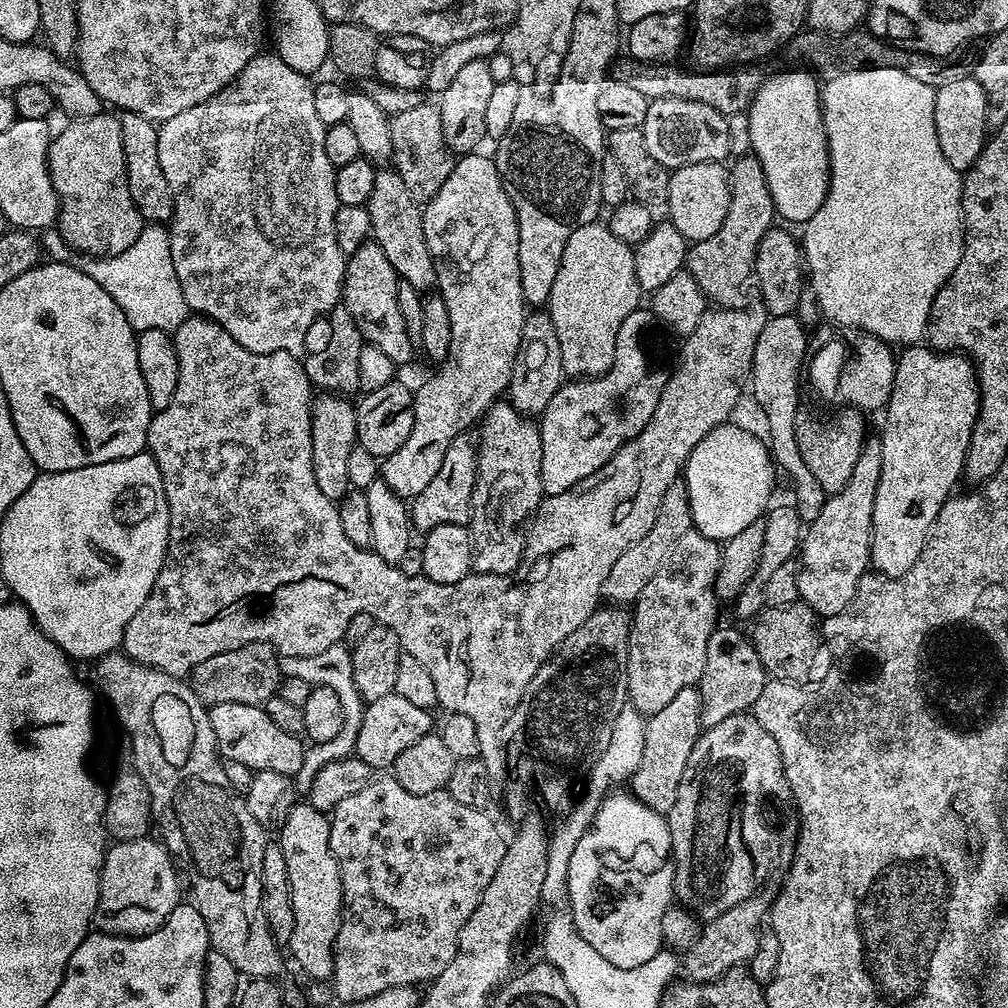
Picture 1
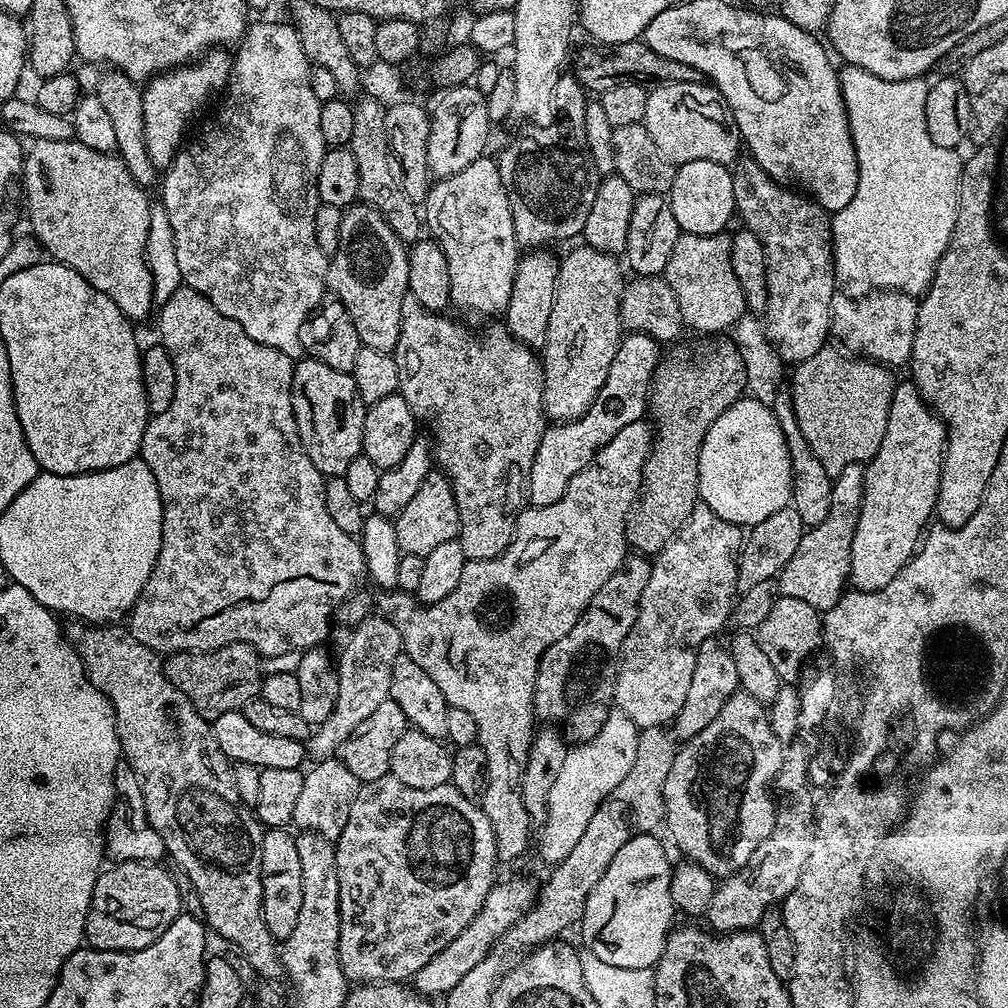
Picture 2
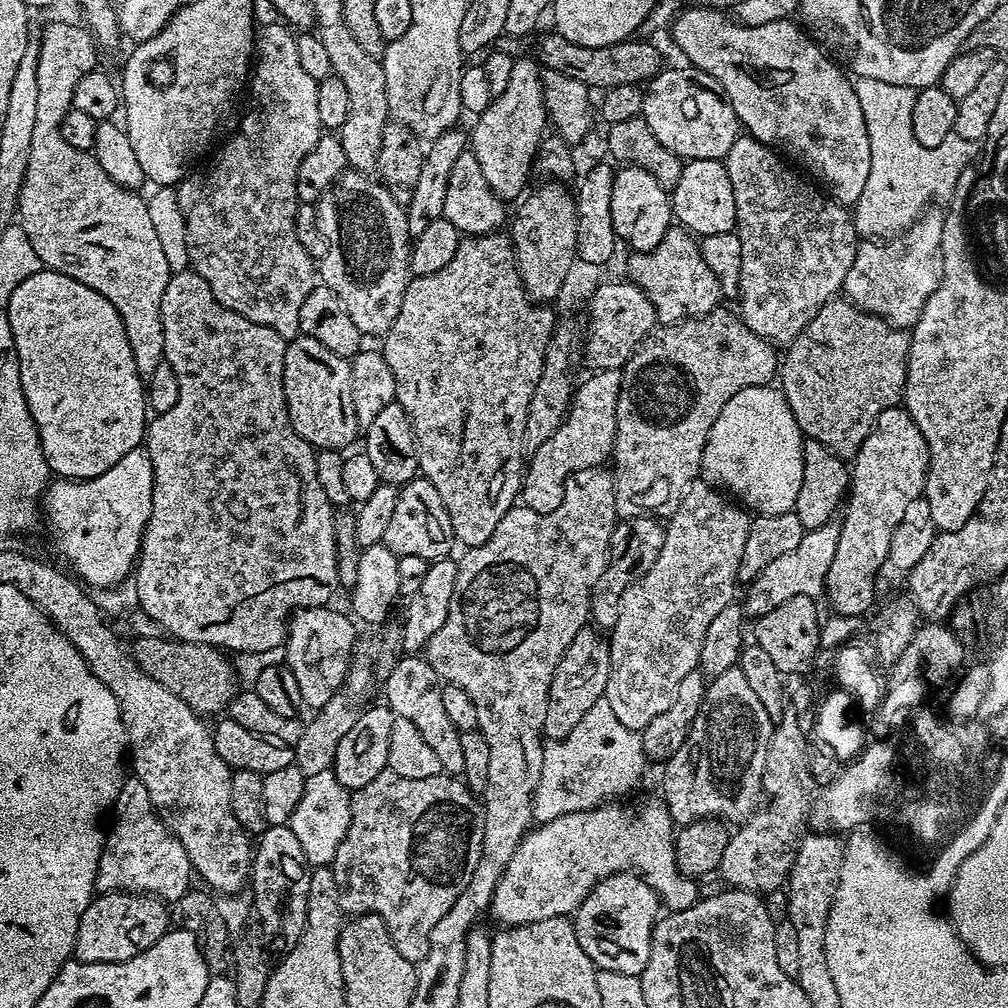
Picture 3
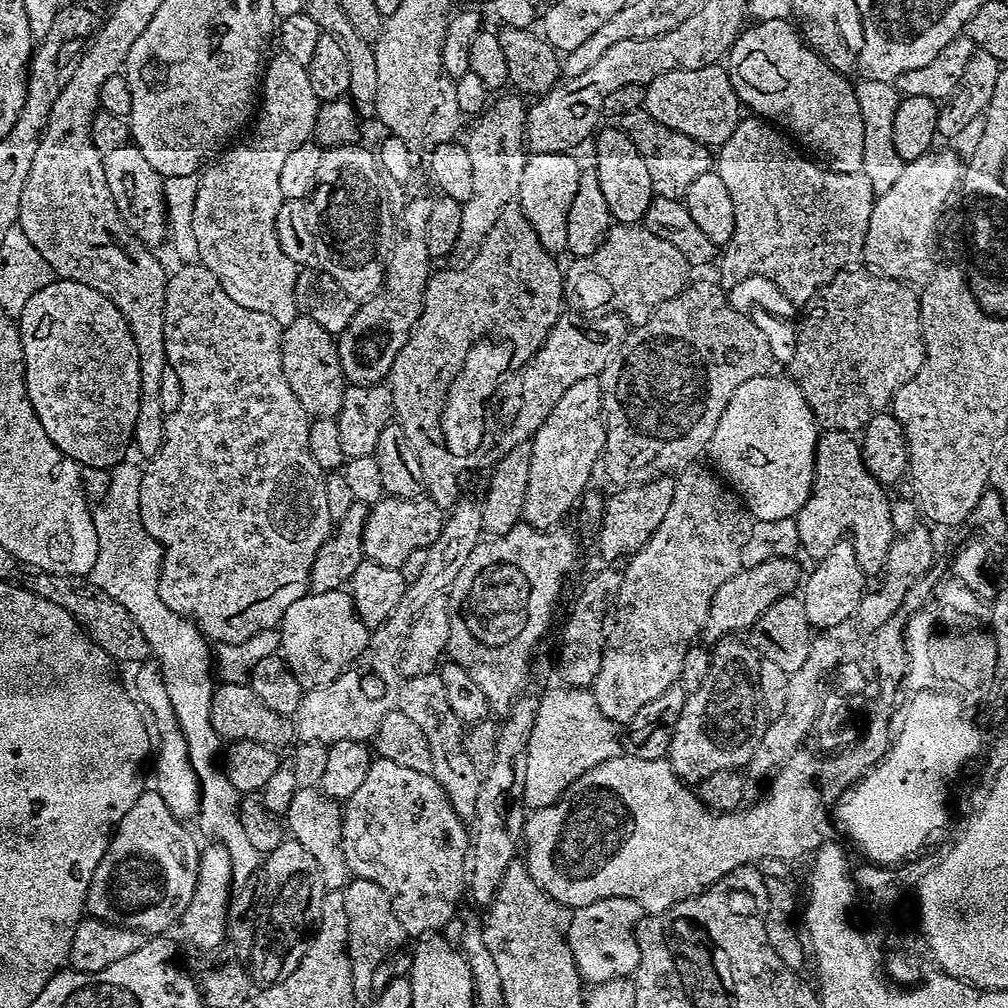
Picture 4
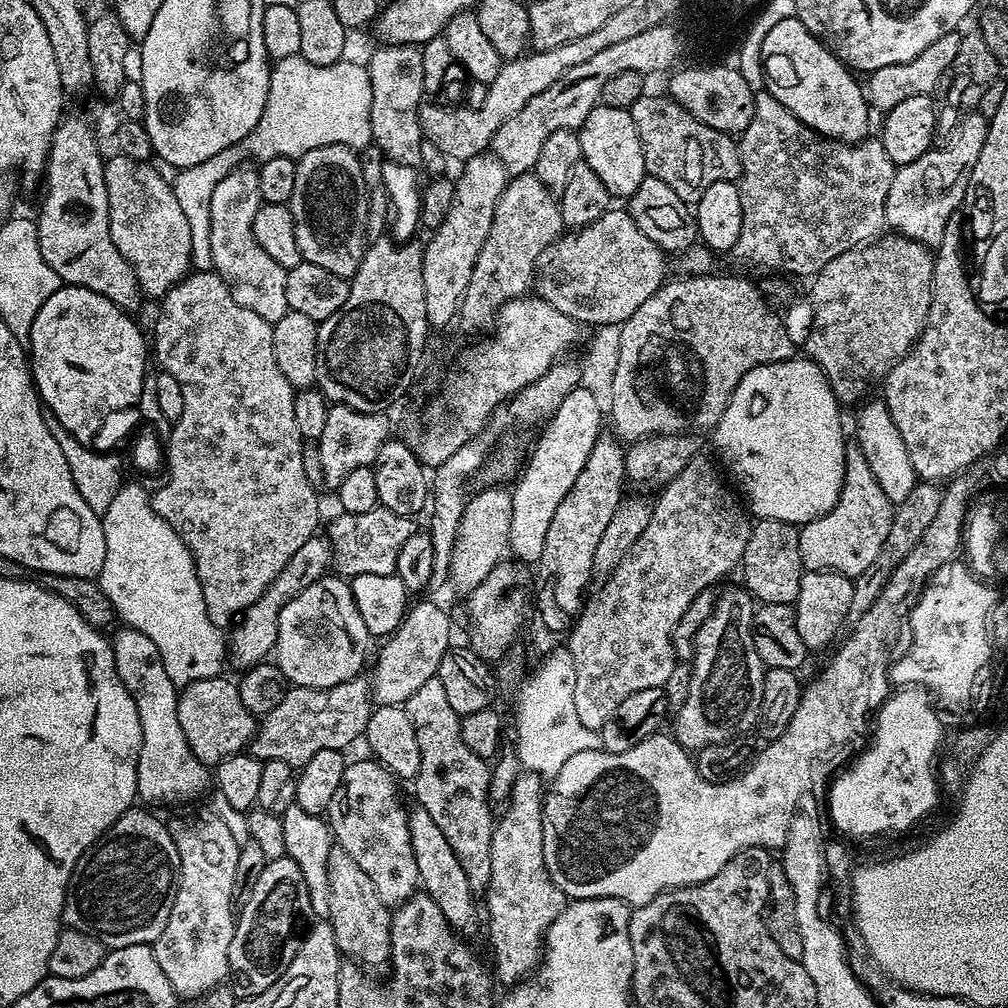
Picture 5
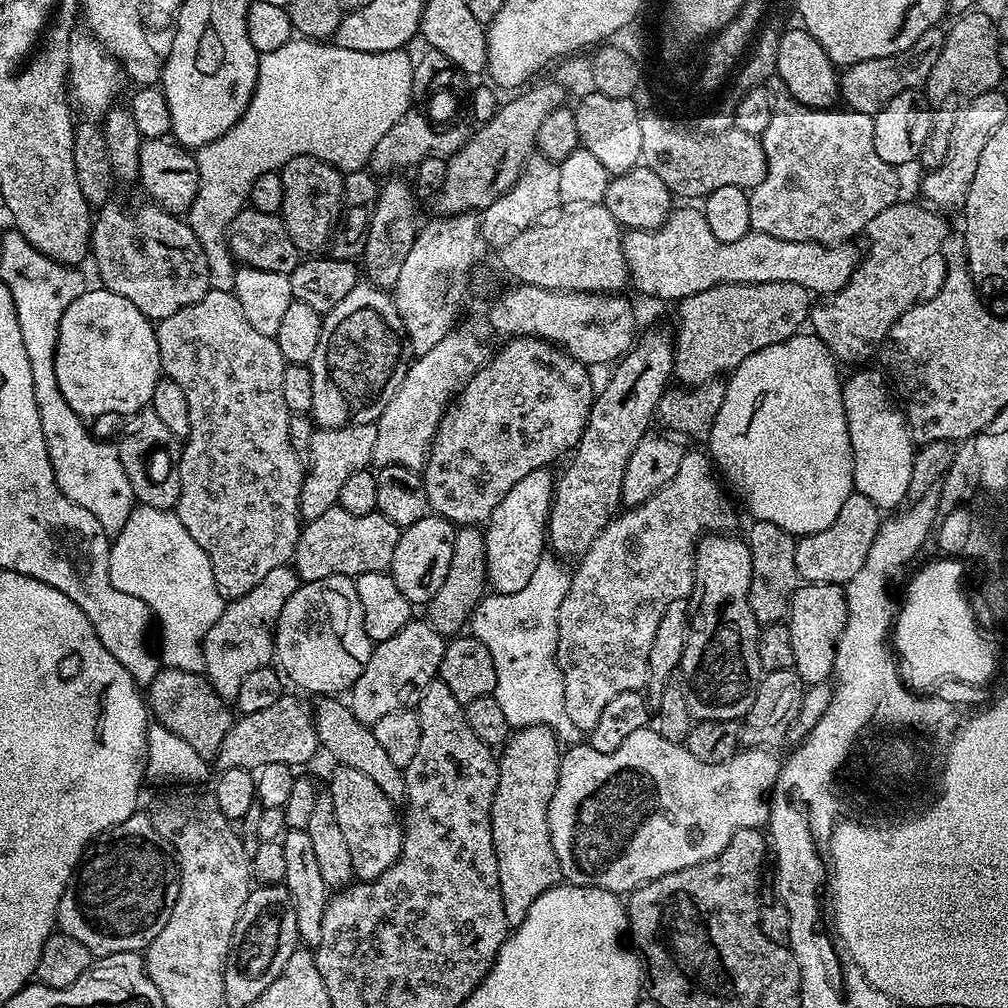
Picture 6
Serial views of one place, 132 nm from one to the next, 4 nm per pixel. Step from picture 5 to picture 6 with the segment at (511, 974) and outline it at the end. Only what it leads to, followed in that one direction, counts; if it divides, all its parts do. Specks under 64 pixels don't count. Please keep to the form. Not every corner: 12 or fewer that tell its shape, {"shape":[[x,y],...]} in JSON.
{"shape":[[539,724],[498,756],[492,837],[519,926],[562,880],[548,825],[562,744]]}

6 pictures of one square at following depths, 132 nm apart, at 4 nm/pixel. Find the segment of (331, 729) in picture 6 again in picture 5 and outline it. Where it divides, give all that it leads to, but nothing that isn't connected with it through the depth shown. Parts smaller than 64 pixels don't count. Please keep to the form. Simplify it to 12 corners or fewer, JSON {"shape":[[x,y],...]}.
{"shape":[[408,808],[423,891],[457,936],[482,912],[433,809]]}

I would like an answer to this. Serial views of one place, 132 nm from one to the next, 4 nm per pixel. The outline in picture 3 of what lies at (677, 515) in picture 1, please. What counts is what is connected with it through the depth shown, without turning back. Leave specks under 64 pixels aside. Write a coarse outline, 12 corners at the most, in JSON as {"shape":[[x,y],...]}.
{"shape":[[735,311],[653,328],[624,364],[620,520],[701,475],[722,406],[777,375]]}

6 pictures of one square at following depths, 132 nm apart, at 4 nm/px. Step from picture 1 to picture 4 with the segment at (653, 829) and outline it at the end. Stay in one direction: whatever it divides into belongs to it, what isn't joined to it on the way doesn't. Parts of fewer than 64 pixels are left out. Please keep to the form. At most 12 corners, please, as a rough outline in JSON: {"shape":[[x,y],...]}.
{"shape":[[630,898],[577,911],[568,946],[581,977],[601,984],[638,966]]}

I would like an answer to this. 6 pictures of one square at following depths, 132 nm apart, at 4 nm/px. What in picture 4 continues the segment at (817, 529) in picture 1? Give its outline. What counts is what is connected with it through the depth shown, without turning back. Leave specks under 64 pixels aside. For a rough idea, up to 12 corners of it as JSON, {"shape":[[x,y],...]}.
{"shape":[[779,556],[741,567],[718,586],[702,633],[743,633],[774,601],[802,584]]}

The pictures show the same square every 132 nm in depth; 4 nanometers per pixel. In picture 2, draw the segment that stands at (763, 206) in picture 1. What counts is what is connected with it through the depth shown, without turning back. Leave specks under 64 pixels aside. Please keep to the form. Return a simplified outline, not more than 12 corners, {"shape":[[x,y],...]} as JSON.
{"shape":[[681,232],[662,275],[689,329],[746,313],[732,237]]}

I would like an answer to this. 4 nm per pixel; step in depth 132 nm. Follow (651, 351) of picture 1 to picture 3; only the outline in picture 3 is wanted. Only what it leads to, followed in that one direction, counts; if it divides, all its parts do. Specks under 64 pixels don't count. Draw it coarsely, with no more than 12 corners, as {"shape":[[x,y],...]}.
{"shape":[[601,368],[527,461],[522,504],[562,506],[573,472],[603,465],[616,440],[622,372]]}

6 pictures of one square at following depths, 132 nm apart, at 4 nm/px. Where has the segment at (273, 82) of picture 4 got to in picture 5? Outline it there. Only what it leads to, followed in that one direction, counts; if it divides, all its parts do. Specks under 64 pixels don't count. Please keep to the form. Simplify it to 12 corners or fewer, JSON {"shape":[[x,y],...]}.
{"shape":[[255,167],[210,194],[210,256],[234,302],[274,325],[286,269],[254,238]]}

